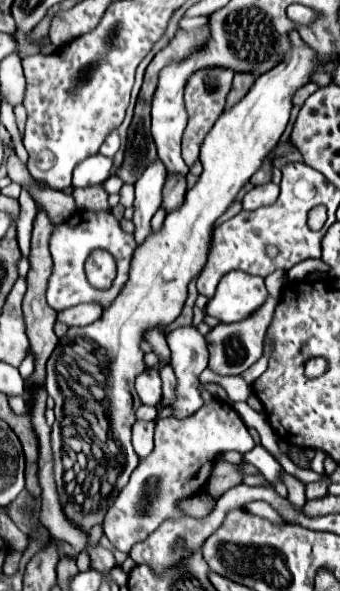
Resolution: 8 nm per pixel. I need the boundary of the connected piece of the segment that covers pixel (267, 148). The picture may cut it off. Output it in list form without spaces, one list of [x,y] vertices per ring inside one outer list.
[[[291,31],[289,37],[293,47],[287,59],[279,63],[279,67],[257,77],[253,83],[253,89],[233,109],[223,111],[223,115],[217,119],[217,123],[205,137],[201,147],[203,173],[199,181],[187,191],[183,205],[167,213],[163,227],[159,231],[151,231],[151,235],[135,249],[131,259],[129,279],[119,291],[119,295],[115,297],[115,301],[103,311],[101,319],[97,319],[95,323],[85,327],[71,327],[67,331],[67,341],[75,341],[77,337],[91,339],[105,349],[109,363],[103,371],[105,373],[103,385],[107,389],[105,401],[109,403],[109,411],[107,411],[109,431],[111,431],[111,437],[119,443],[121,455],[125,459],[123,463],[119,463],[119,467],[113,469],[113,477],[99,477],[99,487],[95,487],[95,481],[93,481],[93,487],[91,489],[87,487],[87,491],[81,491],[81,495],[67,491],[67,485],[63,481],[65,471],[62,464],[61,421],[65,417],[63,415],[65,397],[57,381],[58,374],[54,364],[58,356],[54,356],[55,351],[46,363],[44,387],[55,402],[55,422],[51,427],[51,451],[53,451],[53,463],[55,463],[53,473],[55,473],[59,503],[63,507],[65,517],[85,533],[89,533],[91,527],[103,523],[107,507],[115,503],[115,497],[129,483],[129,475],[139,463],[139,457],[135,455],[131,447],[131,427],[135,423],[135,409],[141,405],[139,399],[135,403],[135,377],[147,369],[143,361],[145,353],[141,351],[141,341],[145,341],[145,333],[157,327],[167,329],[181,315],[183,303],[187,299],[187,285],[207,265],[207,255],[213,243],[215,221],[233,205],[237,193],[253,177],[253,173],[259,171],[259,167],[263,165],[263,159],[275,149],[289,121],[289,113],[293,107],[291,105],[293,93],[305,83],[309,83],[309,75],[319,67],[315,65],[315,53],[311,53],[311,49],[303,45],[299,33]]]

